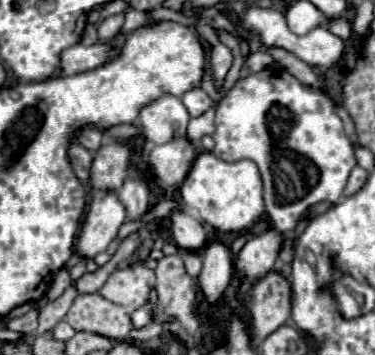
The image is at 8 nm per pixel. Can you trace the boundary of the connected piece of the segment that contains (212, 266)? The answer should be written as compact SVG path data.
M213 239L211 243L205 245L205 249L201 249L201 257L203 257L203 269L197 277L199 285L205 293L205 299L209 303L217 303L223 297L235 273L233 255L219 239Z

